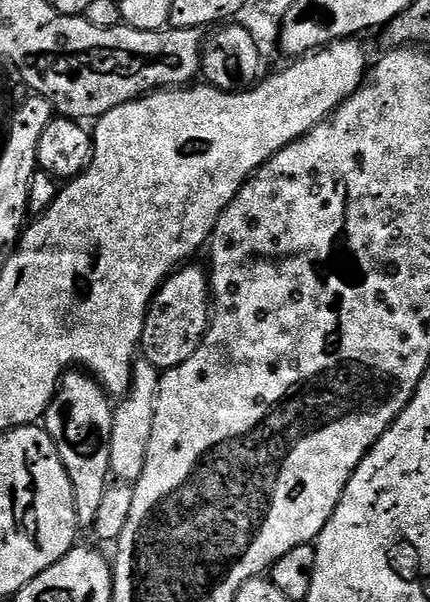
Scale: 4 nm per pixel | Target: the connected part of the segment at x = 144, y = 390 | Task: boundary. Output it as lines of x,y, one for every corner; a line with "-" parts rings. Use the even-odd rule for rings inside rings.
145,358
134,361
134,376
130,379
130,390
117,401
112,422
112,462
110,470
118,482
133,482
144,474
144,462
148,458
148,438
152,438
152,422
158,397
160,370

